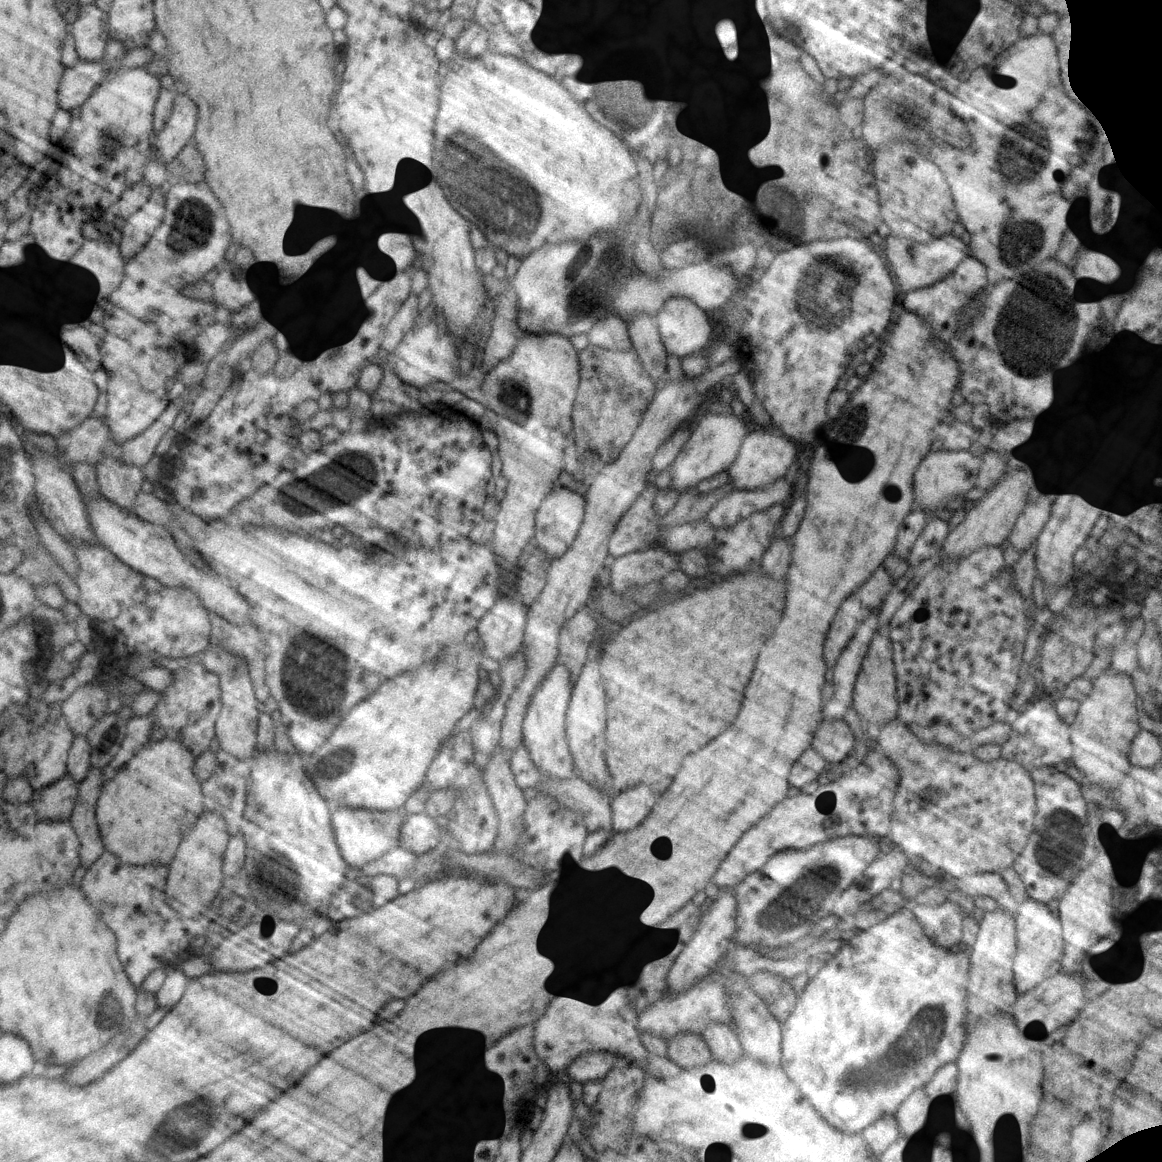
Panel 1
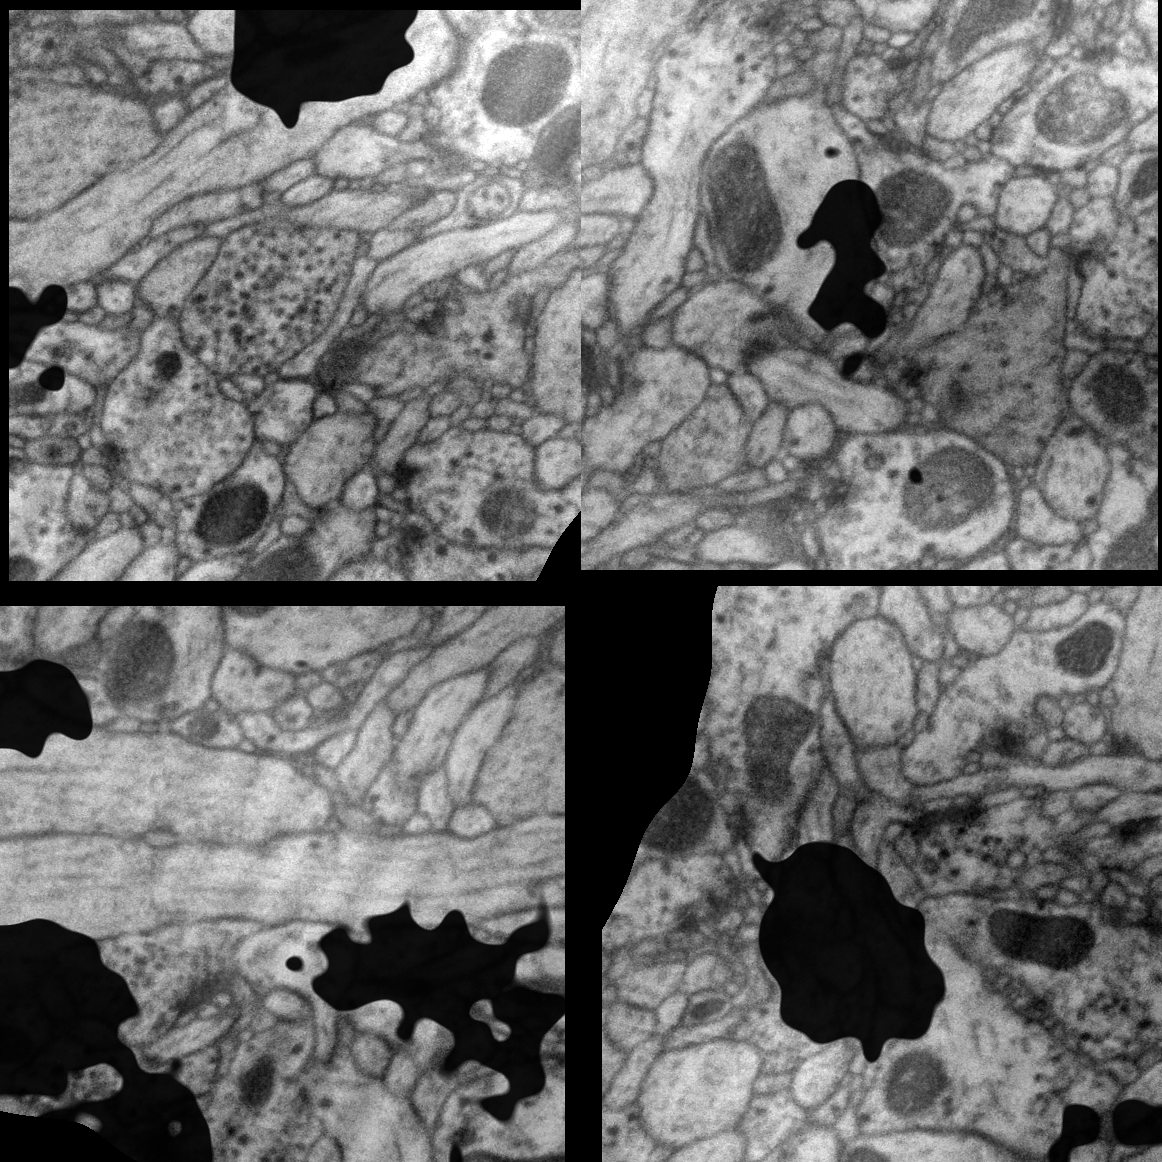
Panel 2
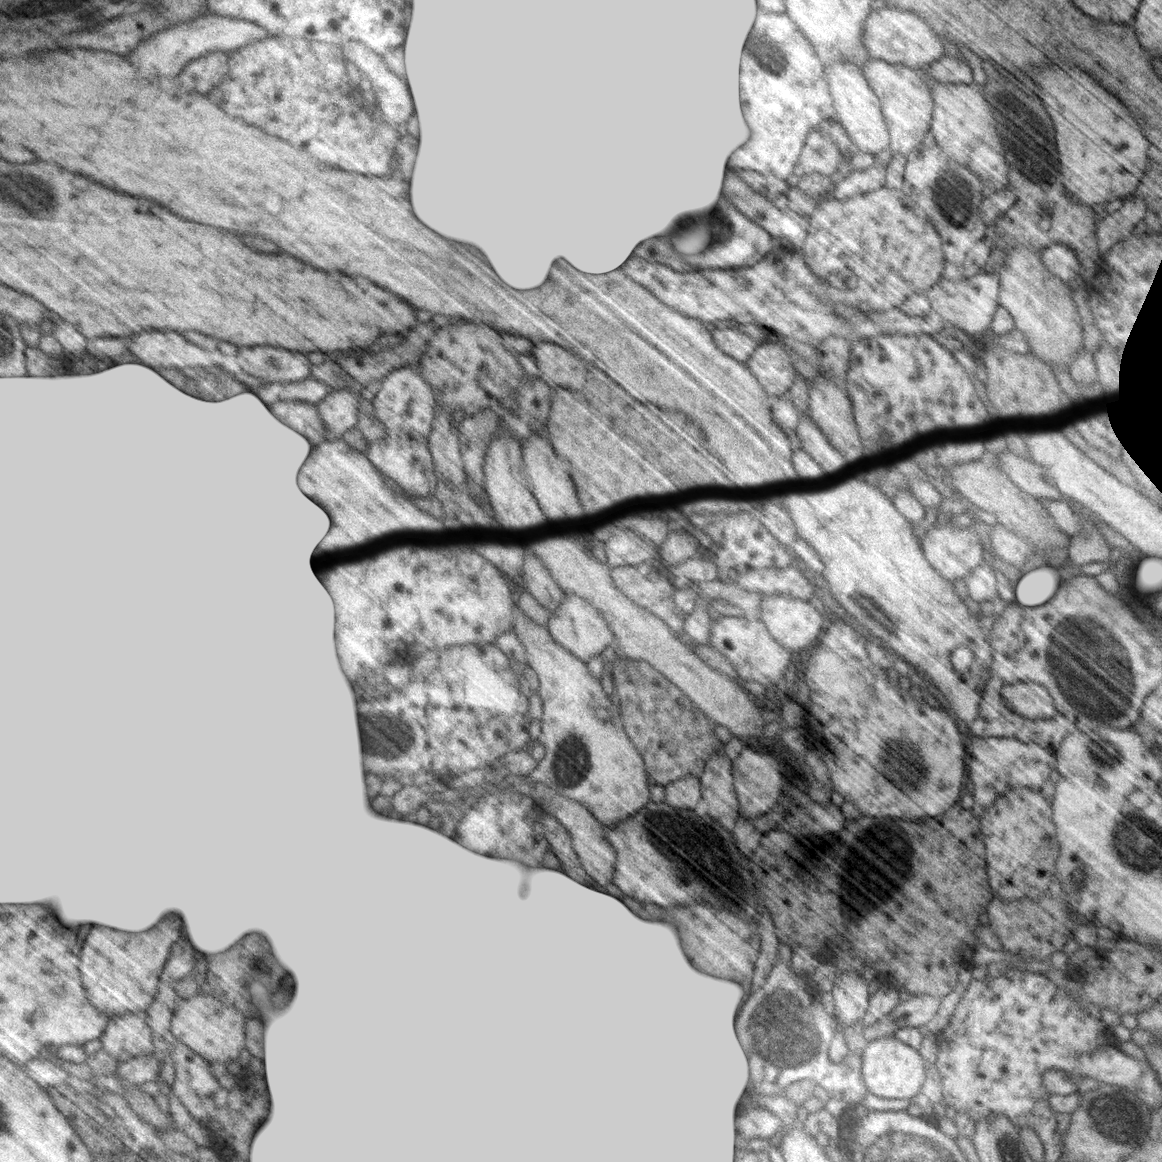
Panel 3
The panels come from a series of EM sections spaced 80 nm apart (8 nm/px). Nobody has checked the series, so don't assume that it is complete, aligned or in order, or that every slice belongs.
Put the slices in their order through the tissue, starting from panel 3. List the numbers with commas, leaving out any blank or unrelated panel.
3, 1, 2

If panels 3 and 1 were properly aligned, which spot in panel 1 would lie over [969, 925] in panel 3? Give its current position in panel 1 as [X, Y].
[838, 126]

